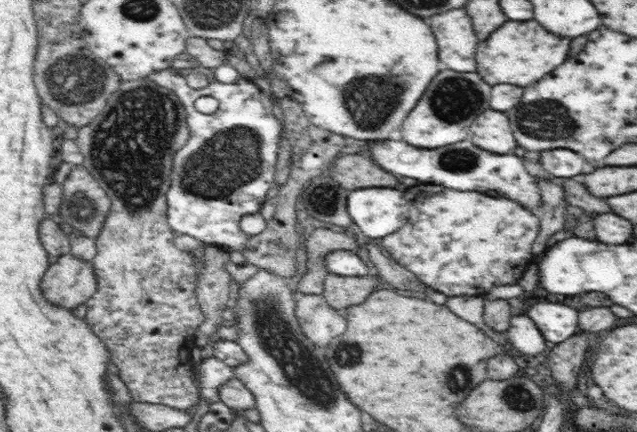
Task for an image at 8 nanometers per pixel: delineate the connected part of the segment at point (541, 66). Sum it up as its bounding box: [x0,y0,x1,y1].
[476,21,570,88]

